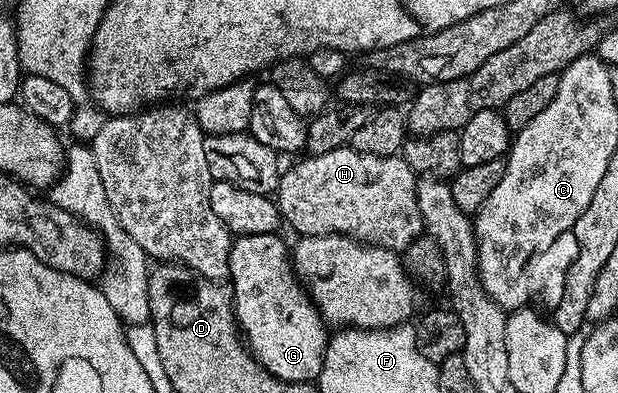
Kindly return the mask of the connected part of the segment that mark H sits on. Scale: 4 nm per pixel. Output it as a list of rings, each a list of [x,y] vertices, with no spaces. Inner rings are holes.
[[[341,146],[332,152],[324,152],[323,154],[315,154],[313,156],[303,157],[303,162],[298,162],[290,171],[283,173],[278,180],[278,189],[276,191],[276,201],[278,203],[278,213],[281,221],[286,222],[295,230],[295,235],[305,236],[308,234],[341,234],[343,238],[355,238],[358,242],[364,242],[367,246],[382,246],[385,250],[393,250],[401,252],[406,249],[408,244],[412,244],[412,240],[416,240],[423,233],[424,227],[422,217],[420,216],[420,208],[416,204],[416,192],[418,191],[419,179],[404,159],[400,156],[385,158],[384,156],[368,156],[356,152],[350,146]]]

